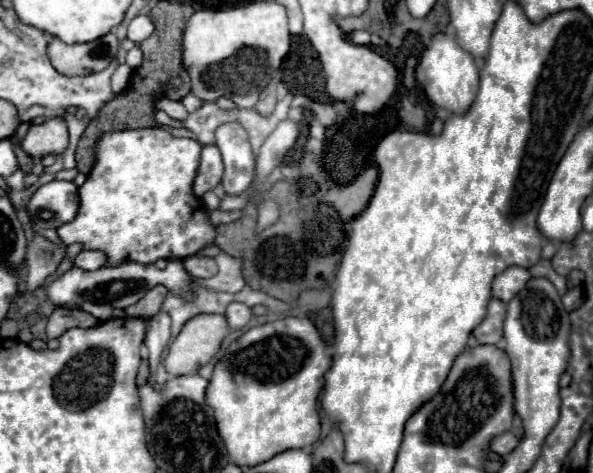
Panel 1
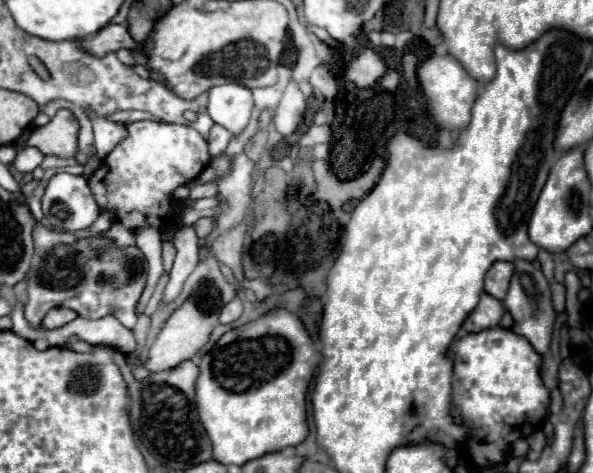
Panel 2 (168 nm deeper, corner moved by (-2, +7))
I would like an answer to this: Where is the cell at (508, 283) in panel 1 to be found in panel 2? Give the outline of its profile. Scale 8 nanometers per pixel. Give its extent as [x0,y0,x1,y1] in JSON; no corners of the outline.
[484,261,512,301]

